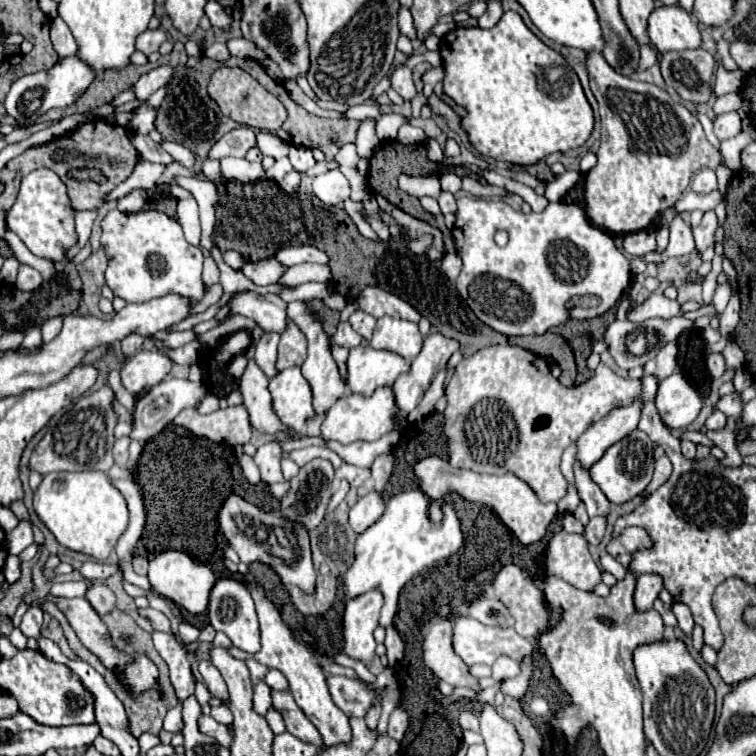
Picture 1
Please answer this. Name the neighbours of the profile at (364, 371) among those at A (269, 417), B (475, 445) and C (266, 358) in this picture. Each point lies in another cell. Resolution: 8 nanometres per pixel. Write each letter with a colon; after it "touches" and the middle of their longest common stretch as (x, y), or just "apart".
A: apart
B: apart
C: apart

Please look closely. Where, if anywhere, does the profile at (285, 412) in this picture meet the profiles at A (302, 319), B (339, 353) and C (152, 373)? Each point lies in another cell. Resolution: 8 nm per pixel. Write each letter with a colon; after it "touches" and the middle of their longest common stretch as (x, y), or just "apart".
A: touches (311, 393)
B: apart
C: apart

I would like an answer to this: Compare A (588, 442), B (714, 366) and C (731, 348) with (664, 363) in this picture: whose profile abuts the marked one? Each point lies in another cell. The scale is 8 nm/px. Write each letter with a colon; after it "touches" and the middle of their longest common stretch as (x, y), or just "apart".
A: touches (653, 374)
B: apart
C: apart

